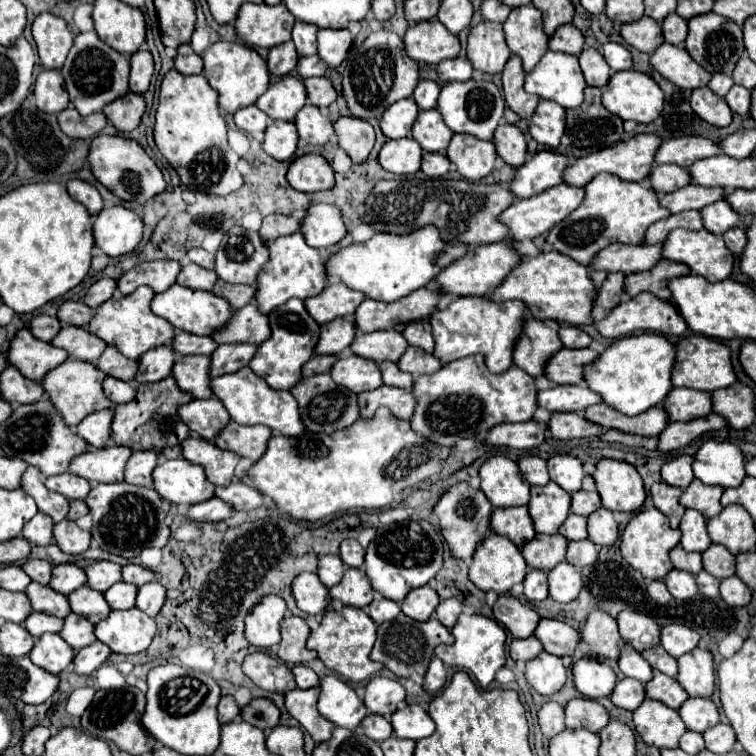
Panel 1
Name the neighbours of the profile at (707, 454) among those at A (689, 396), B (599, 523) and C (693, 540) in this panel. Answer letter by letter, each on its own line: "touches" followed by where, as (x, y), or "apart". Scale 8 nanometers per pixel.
A: apart
B: apart
C: apart

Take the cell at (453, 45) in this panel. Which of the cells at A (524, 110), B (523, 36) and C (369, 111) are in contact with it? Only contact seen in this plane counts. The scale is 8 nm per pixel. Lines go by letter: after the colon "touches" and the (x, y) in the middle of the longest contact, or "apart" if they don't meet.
A: apart
B: apart
C: touches (407, 53)

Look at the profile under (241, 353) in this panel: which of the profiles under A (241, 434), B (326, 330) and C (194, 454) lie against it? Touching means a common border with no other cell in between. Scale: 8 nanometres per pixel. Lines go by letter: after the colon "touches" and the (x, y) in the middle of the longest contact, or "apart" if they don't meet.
A: apart
B: apart
C: apart

